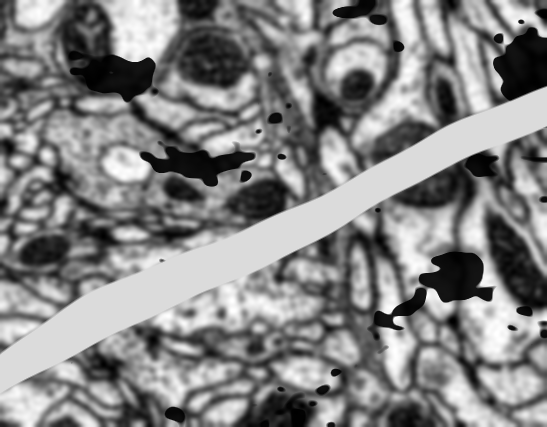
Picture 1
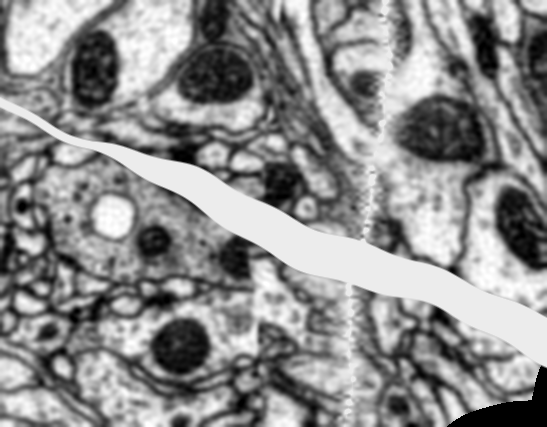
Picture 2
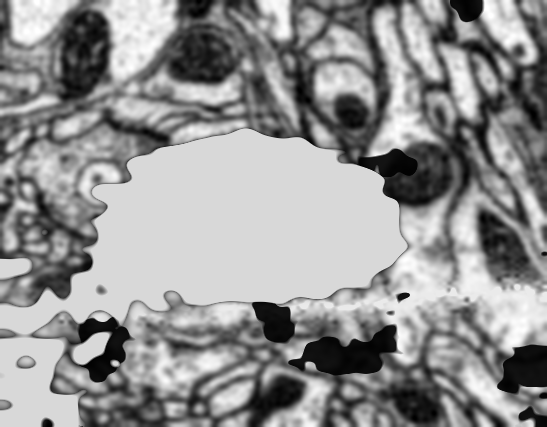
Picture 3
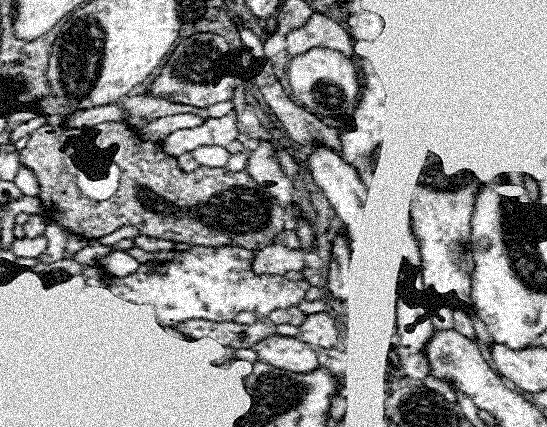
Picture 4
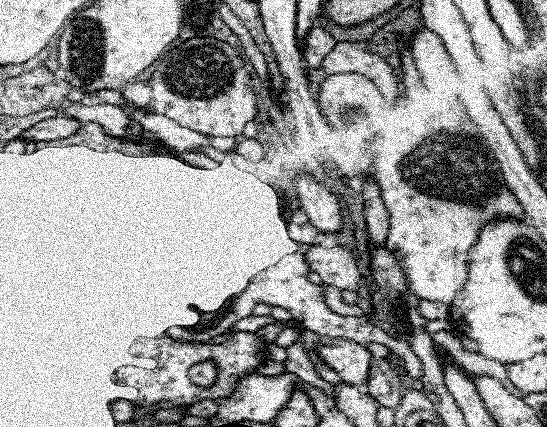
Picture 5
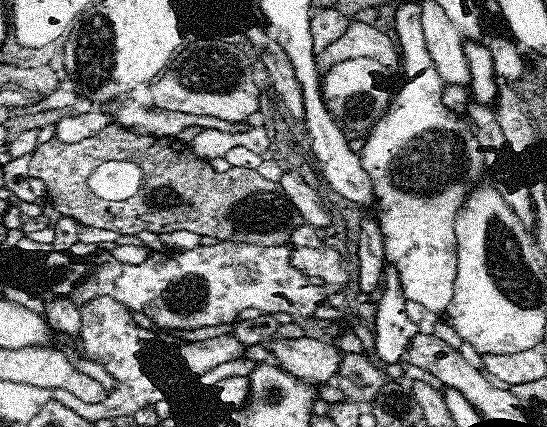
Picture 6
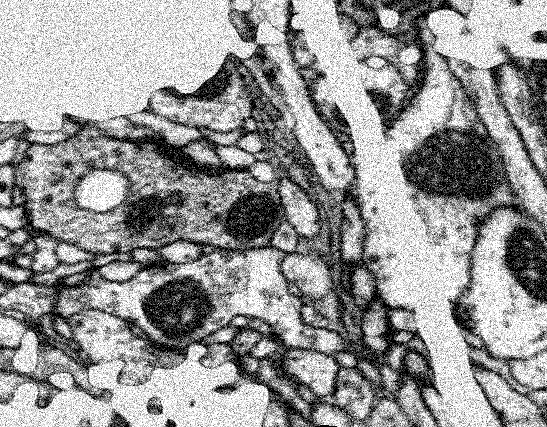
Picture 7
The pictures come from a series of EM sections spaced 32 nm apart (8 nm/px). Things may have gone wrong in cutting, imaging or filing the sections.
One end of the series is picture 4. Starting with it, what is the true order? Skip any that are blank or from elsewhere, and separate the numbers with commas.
4, 1, 3, 6, 2, 7, 5

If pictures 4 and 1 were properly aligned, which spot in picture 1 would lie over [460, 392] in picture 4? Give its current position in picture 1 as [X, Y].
[441, 407]

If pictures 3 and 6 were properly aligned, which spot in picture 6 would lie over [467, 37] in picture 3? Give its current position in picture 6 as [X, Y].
[491, 32]

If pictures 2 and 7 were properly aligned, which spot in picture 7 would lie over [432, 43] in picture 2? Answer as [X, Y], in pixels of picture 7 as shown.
[443, 74]

